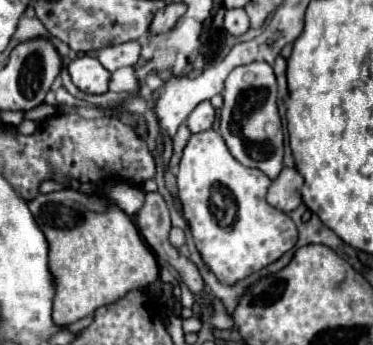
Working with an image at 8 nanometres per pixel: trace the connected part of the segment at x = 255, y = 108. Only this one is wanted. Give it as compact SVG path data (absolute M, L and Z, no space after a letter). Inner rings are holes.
M249 63L233 69L225 81L221 109L221 137L225 139L231 155L245 167L263 171L269 179L275 179L283 167L283 133L277 113L277 81L269 63ZM271 125L271 135L267 127Z

